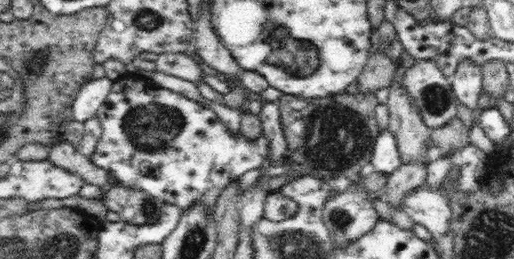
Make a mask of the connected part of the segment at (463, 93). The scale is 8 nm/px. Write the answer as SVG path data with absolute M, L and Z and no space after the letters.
M462 59L449 80L457 101L476 111L478 99L483 91L483 73L480 65L476 65L471 59Z

